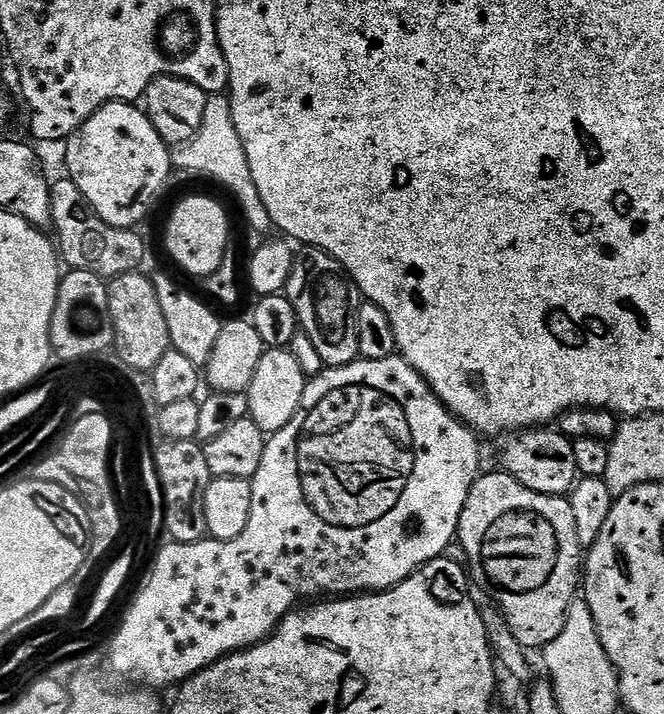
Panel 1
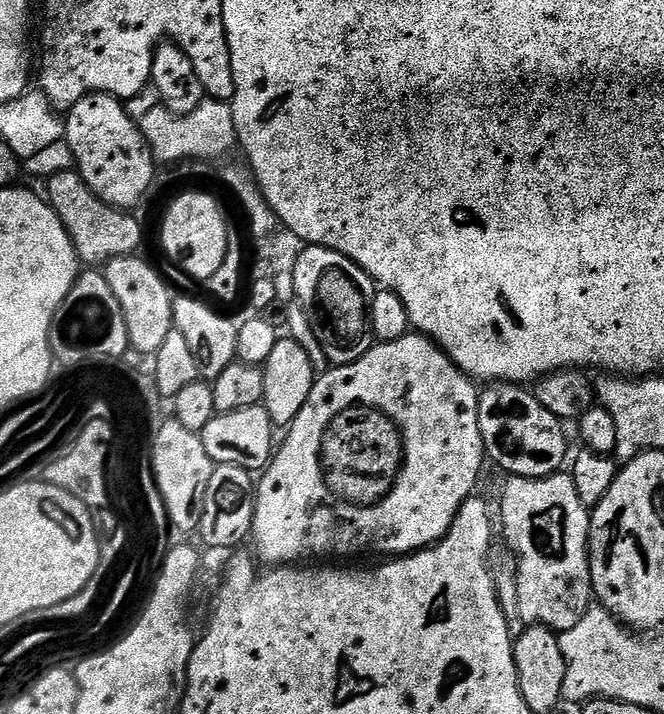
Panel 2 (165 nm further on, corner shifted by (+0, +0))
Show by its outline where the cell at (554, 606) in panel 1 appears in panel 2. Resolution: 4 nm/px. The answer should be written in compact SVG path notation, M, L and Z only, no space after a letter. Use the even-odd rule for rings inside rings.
M561 470L555 472L553 476L543 476L542 478L508 476L505 481L504 489L500 492L500 516L498 512L498 520L499 523L500 520L504 523L504 536L508 539L509 549L513 553L516 553L517 550L522 550L522 559L516 569L516 577L518 578L518 614L524 619L525 625L528 626L542 624L557 634L570 630L574 626L578 626L578 622L584 617L586 610L594 600L592 571L588 561L588 521L590 519L590 510L584 505L582 498L578 498L578 490L575 488L571 475L567 471Z

